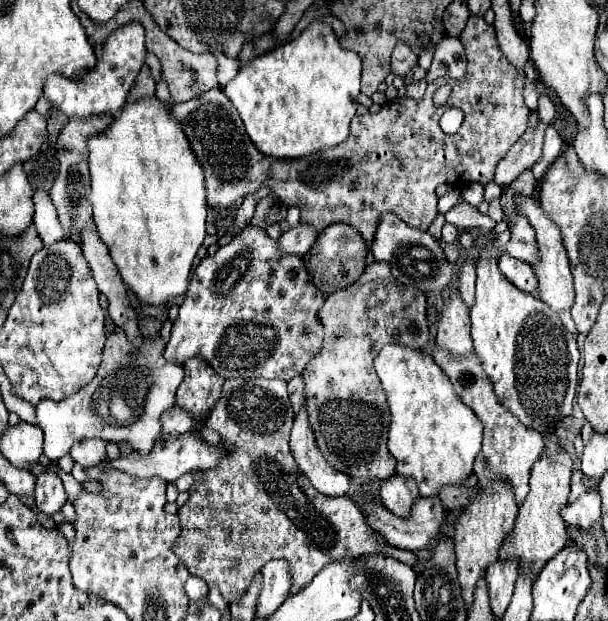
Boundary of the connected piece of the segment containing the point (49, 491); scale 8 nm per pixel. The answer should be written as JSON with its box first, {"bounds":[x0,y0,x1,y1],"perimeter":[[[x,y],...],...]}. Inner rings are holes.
{"bounds":[36,470,66,516],"perimeter":[[[44,470],[36,476],[36,506],[46,516],[58,512],[62,504],[66,502],[66,492],[62,486],[62,480],[56,472]]]}

